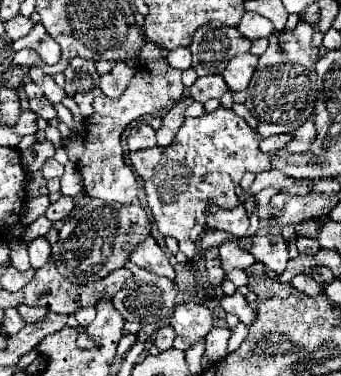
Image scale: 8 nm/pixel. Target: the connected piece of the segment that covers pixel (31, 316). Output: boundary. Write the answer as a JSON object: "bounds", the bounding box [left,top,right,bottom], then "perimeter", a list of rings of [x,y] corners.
{"bounds":[17,305,47,325],"perimeter":[[[19,305],[17,311],[19,311],[19,315],[23,317],[23,321],[29,323],[29,325],[41,321],[41,319],[47,315],[47,309],[43,309],[43,307],[27,307],[27,305]]]}

